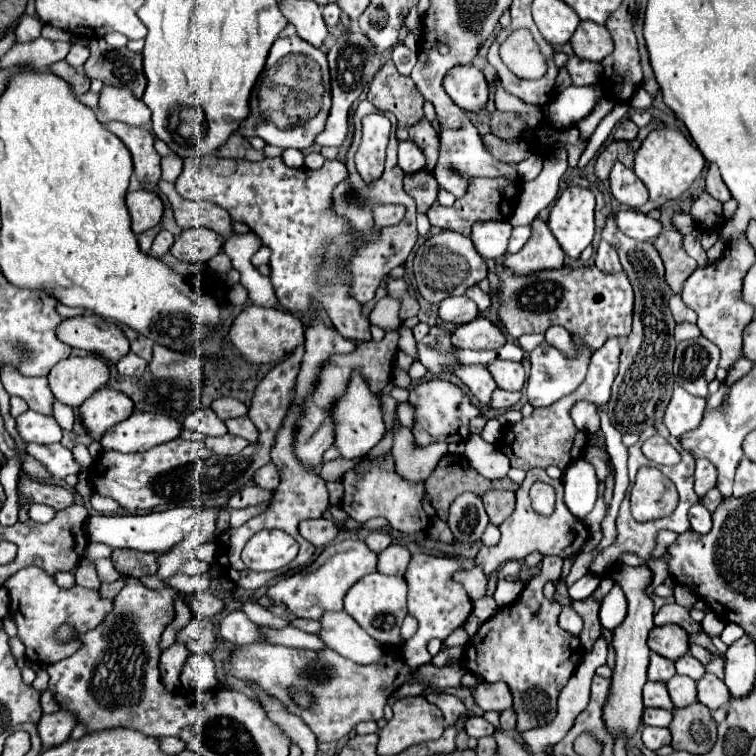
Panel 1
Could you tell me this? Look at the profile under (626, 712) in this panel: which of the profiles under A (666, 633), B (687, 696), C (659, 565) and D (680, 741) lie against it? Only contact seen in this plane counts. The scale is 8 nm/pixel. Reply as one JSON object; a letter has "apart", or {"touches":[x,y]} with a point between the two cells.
{"A":{"touches":[647,638]},"B":"apart","C":{"touches":[650,580]},"D":"apart"}

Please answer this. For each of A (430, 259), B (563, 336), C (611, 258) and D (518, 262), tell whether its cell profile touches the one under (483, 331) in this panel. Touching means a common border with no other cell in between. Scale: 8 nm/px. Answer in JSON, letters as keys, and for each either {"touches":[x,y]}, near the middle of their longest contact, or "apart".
{"A":"apart","B":"apart","C":"apart","D":"apart"}

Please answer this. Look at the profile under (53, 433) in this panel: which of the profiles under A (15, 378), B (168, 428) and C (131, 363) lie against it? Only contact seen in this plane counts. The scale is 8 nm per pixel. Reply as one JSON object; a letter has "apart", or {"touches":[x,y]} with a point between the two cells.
{"A":{"touches":[40,412]},"B":"apart","C":"apart"}

